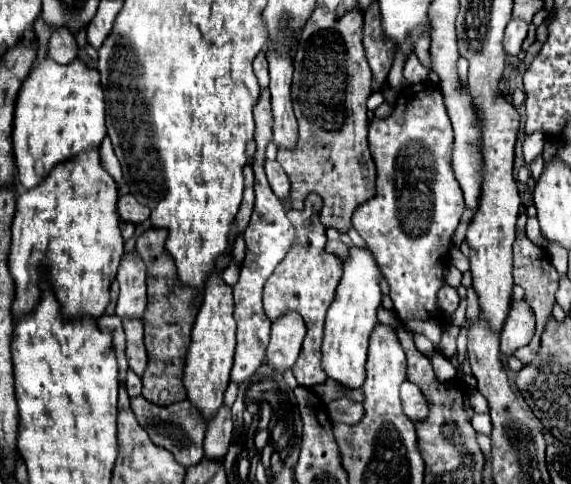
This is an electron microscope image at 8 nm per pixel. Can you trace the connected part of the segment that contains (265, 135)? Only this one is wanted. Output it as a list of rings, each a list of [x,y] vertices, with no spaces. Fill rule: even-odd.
[[[268,90],[260,92],[254,120],[256,120],[256,160],[254,160],[252,168],[256,174],[256,184],[254,184],[256,202],[254,202],[254,210],[252,210],[248,228],[244,230],[246,258],[240,268],[240,280],[234,286],[234,318],[238,324],[238,346],[236,346],[236,356],[234,356],[234,366],[232,366],[230,378],[236,384],[242,384],[246,378],[250,378],[264,362],[268,336],[270,336],[270,320],[266,318],[266,314],[262,310],[262,288],[264,288],[264,282],[270,278],[274,268],[282,262],[282,258],[288,254],[288,250],[294,246],[294,240],[296,240],[296,228],[286,218],[286,208],[282,206],[280,198],[272,192],[272,188],[266,180],[266,174],[262,170],[264,150],[266,150],[266,144],[272,140],[270,138],[272,118],[270,118],[270,92]]]

